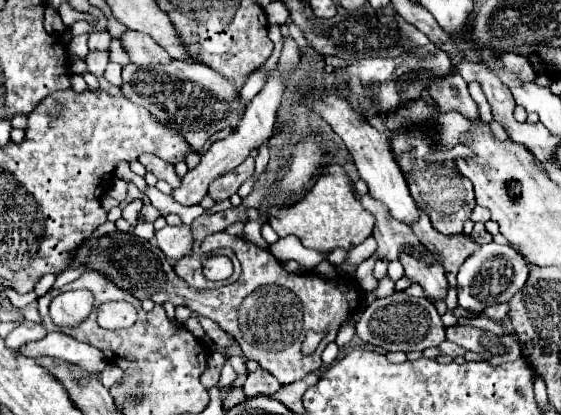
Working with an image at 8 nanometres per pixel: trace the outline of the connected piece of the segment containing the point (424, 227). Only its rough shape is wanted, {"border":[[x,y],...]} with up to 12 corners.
{"border":[[421,212],[417,238],[443,266],[451,288],[459,266],[479,250],[467,234],[443,236]]}

